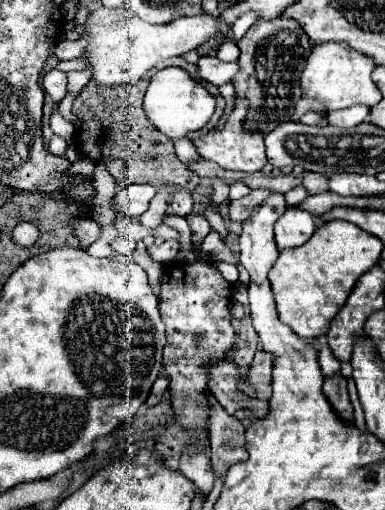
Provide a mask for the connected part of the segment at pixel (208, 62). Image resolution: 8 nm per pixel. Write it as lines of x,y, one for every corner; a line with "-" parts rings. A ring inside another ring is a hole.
204,55
198,63
198,79
200,81
210,81
214,85
224,85
230,83
230,79
238,73
238,61
234,63
222,63
218,57

